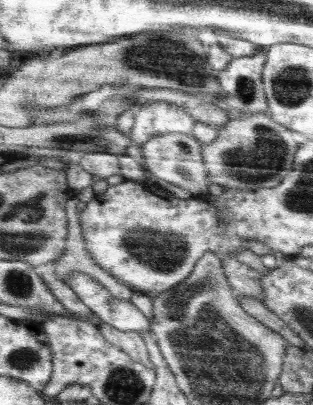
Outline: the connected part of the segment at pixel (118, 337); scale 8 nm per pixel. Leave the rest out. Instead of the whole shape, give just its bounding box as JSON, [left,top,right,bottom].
[98,322,155,369]

